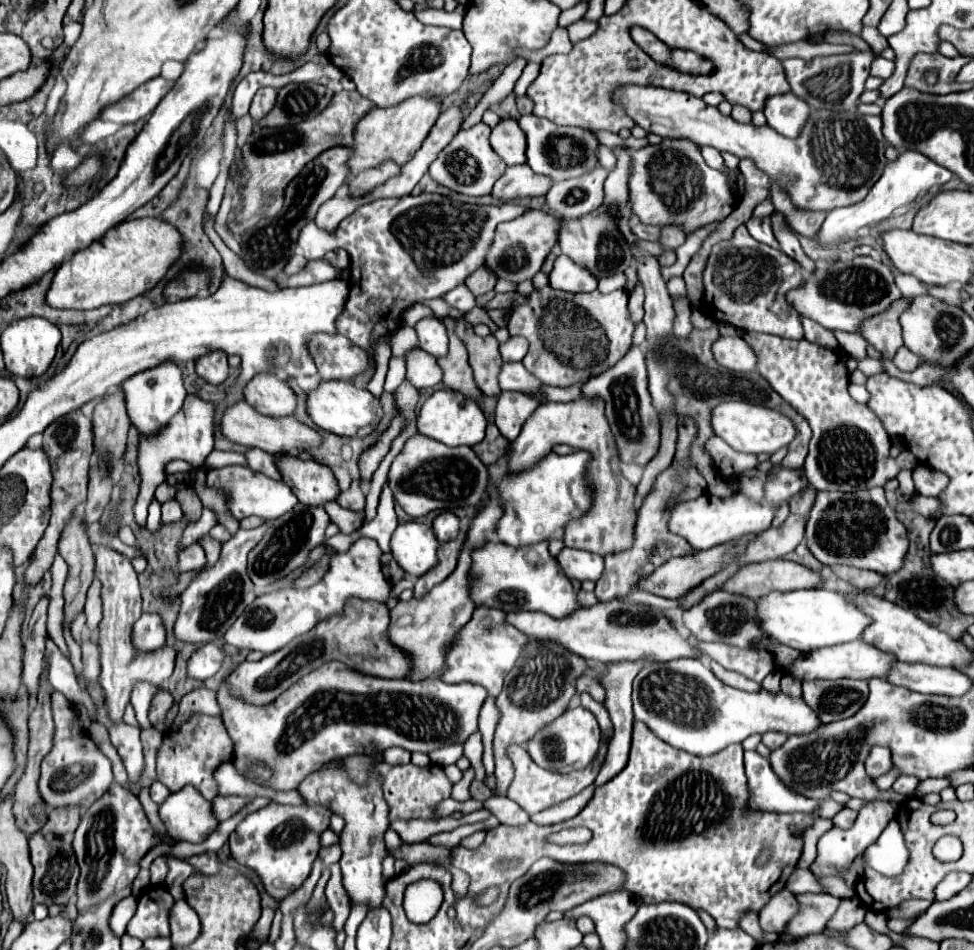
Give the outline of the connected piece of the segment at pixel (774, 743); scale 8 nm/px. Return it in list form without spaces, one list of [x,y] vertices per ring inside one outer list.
[[[768,731],[762,735],[762,743],[770,749],[776,749],[776,747],[782,747],[782,743],[786,741],[788,737],[784,733],[776,733],[776,731]]]

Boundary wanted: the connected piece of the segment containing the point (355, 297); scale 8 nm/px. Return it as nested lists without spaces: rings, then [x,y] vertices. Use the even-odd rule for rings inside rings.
[[[420,193],[406,195],[394,199],[376,199],[372,203],[362,205],[350,217],[346,217],[334,233],[326,233],[318,229],[316,223],[308,223],[298,237],[298,247],[304,257],[320,259],[332,249],[346,249],[352,259],[352,279],[350,279],[350,295],[344,307],[344,315],[338,321],[340,335],[348,337],[352,343],[364,347],[368,351],[368,335],[372,331],[380,331],[380,335],[392,335],[398,329],[398,319],[402,311],[414,305],[420,299],[442,297],[454,287],[462,285],[470,273],[474,273],[484,263],[484,255],[488,251],[488,243],[492,243],[492,235],[498,223],[516,219],[526,209],[516,207],[512,203],[504,205],[466,205],[452,201],[450,197],[442,197],[438,193]]]

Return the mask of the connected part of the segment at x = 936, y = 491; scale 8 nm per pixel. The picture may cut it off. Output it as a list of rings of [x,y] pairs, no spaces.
[[[916,465],[912,471],[912,479],[914,479],[916,491],[926,497],[938,497],[950,483],[948,475],[934,471],[928,465]]]

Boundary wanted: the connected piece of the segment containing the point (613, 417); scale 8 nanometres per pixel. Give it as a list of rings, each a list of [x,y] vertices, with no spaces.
[[[640,345],[630,347],[630,351],[604,375],[590,379],[582,385],[582,395],[586,399],[600,399],[606,407],[606,419],[610,423],[620,459],[634,461],[638,465],[648,463],[660,445],[660,427],[656,427],[656,411],[652,411],[648,395],[648,379],[644,371],[644,349]]]

